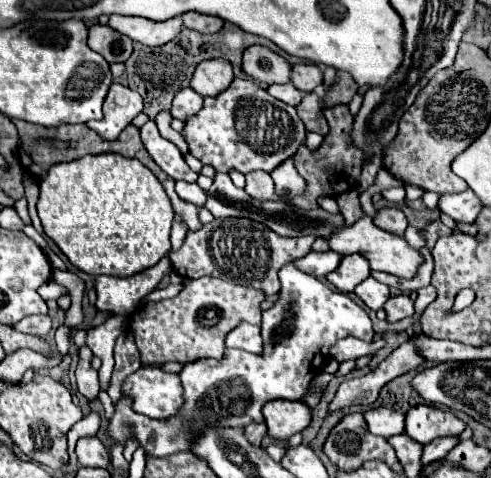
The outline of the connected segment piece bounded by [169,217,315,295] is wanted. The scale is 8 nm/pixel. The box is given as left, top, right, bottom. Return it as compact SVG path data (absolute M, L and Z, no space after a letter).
M215 219L199 231L189 231L181 249L171 251L169 259L175 267L175 271L181 277L197 279L201 275L213 275L225 281L233 281L237 285L251 285L255 289L263 289L265 295L275 295L281 289L281 283L277 279L279 269L295 261L297 257L305 257L305 253L311 251L315 237L279 237L265 225L251 221L251 219Z

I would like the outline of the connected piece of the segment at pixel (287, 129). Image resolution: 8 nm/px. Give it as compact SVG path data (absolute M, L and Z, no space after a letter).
M233 79L229 89L217 97L205 97L203 109L185 121L181 131L191 155L203 165L211 165L219 173L235 169L243 175L257 169L271 173L297 153L305 143L305 133L295 107L277 101L257 81L249 79Z

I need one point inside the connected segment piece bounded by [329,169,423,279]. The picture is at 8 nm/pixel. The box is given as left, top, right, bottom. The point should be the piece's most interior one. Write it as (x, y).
(386, 252)

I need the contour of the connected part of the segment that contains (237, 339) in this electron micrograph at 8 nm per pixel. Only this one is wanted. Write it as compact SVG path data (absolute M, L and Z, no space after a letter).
M237 325L225 341L227 347L237 347L255 355L263 353L263 341L261 341L261 327L259 325Z

